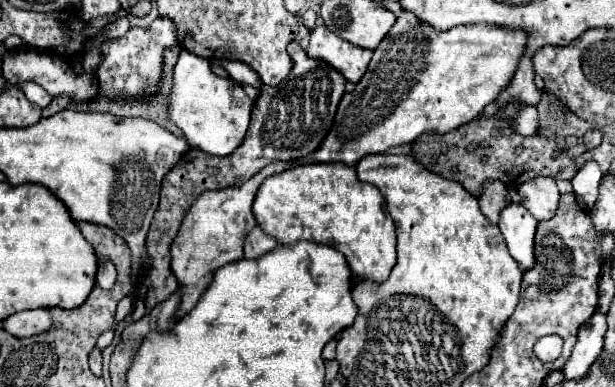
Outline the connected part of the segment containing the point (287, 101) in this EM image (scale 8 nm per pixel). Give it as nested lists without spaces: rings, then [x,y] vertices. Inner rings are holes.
[[[297,42],[289,44],[289,56],[293,60],[293,70],[281,84],[261,88],[261,94],[251,112],[247,136],[233,154],[219,158],[209,156],[197,148],[189,148],[187,154],[179,160],[179,164],[169,170],[169,174],[165,174],[161,202],[147,234],[147,252],[151,258],[151,268],[149,272],[145,272],[145,278],[139,278],[139,290],[133,298],[135,320],[145,316],[155,304],[163,302],[177,290],[177,278],[171,274],[171,244],[181,228],[189,206],[201,192],[241,184],[253,174],[257,174],[261,168],[265,168],[271,160],[291,160],[307,156],[317,150],[327,136],[335,118],[337,104],[345,92],[345,78],[327,62],[309,58],[309,54]],[[139,300],[143,302],[145,310],[139,310]]]

